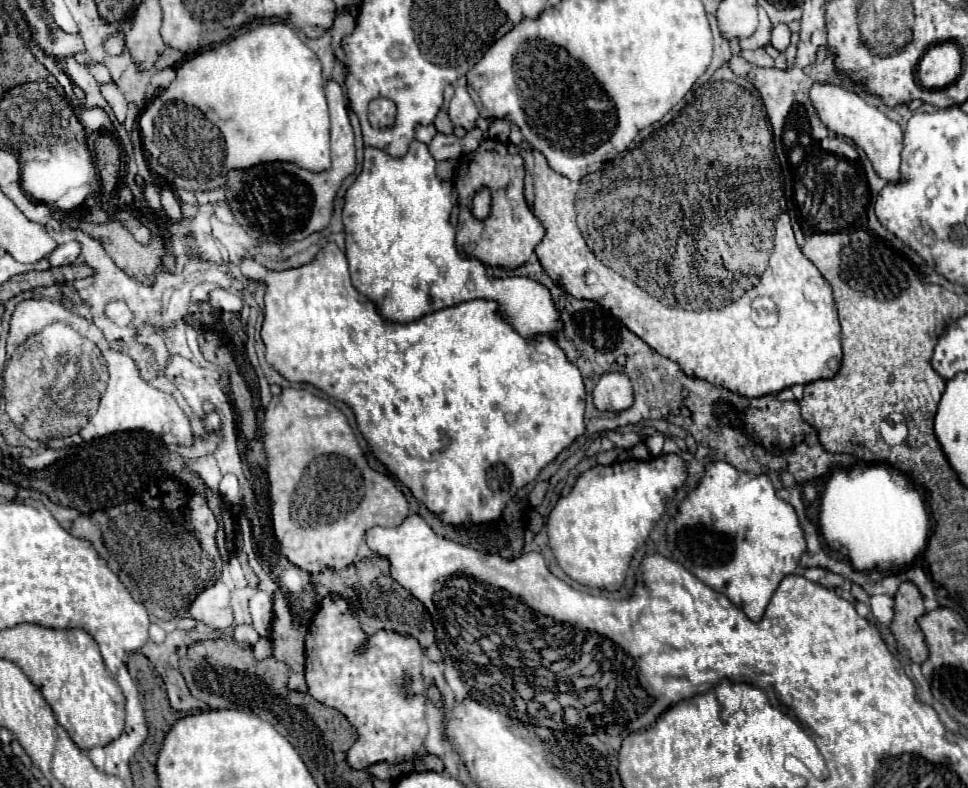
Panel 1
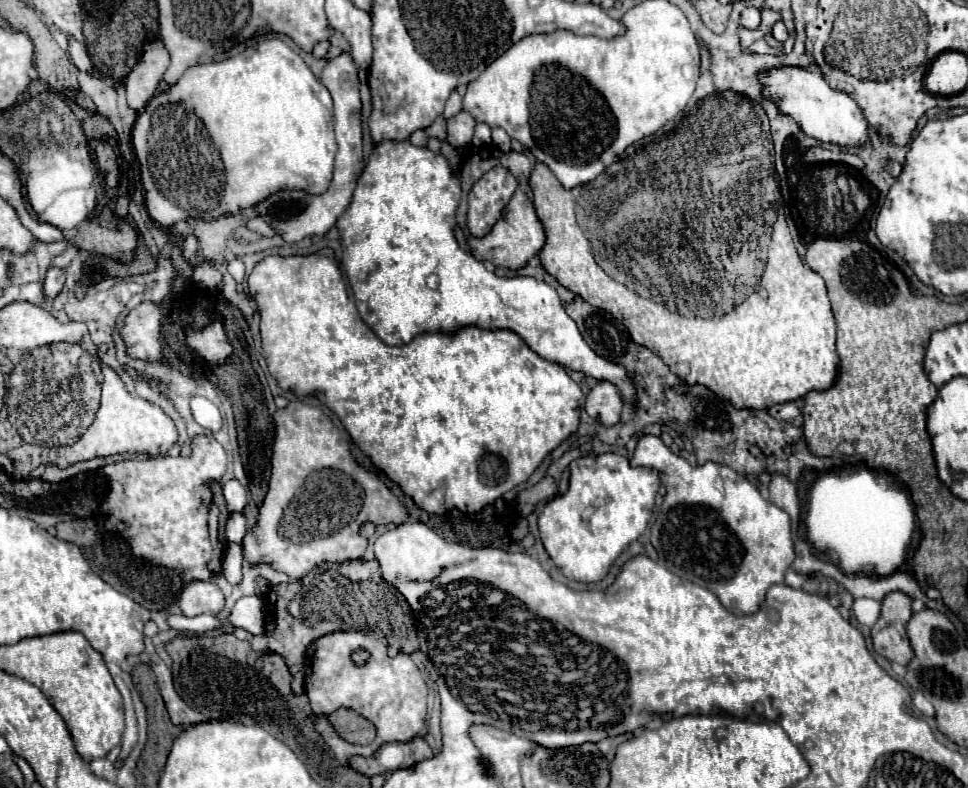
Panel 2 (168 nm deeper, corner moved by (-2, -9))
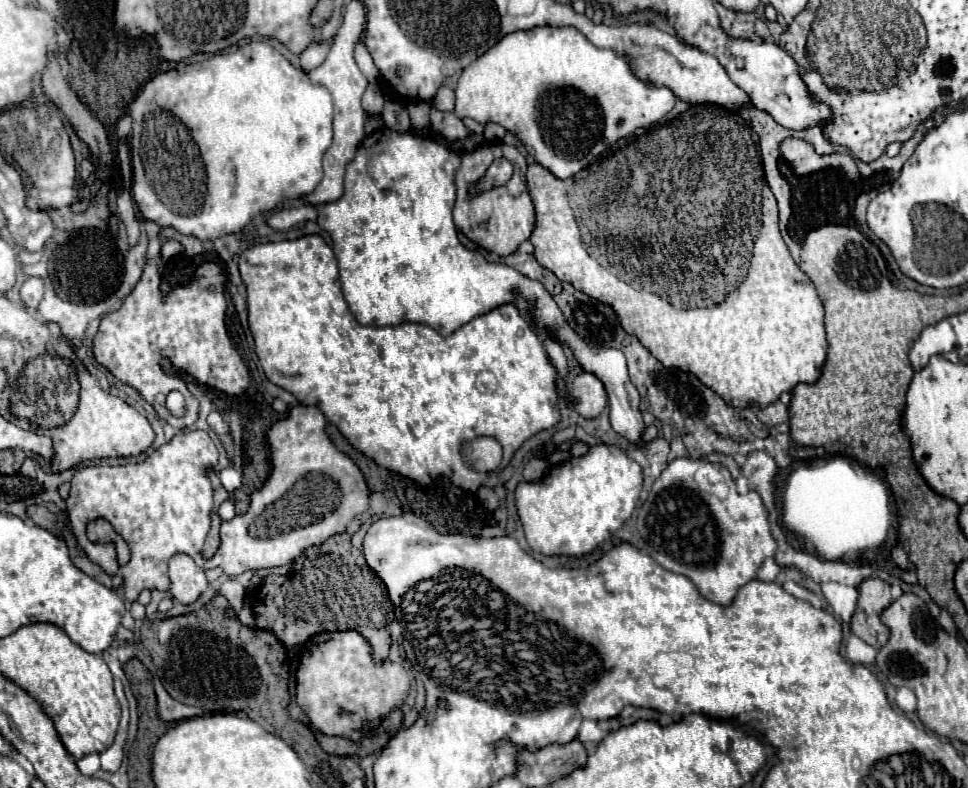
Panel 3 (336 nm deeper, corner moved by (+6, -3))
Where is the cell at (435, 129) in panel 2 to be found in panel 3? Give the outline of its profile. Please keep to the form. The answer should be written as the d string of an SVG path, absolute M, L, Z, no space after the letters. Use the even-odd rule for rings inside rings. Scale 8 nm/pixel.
M425 101L411 103L409 105L409 115L411 115L411 127L413 127L413 131L421 131L431 121L431 105L425 103Z

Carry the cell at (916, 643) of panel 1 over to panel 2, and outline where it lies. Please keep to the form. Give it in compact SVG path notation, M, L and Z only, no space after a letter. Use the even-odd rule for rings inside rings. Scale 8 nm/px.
M901 591L887 593L881 601L881 615L871 627L871 639L875 653L907 665L911 661L911 645L905 635L905 625L911 619L911 597Z

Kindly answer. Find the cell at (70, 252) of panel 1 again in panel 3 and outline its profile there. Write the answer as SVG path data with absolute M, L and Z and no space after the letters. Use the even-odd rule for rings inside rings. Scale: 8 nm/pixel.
M27 277L21 287L21 301L29 311L37 311L37 305L45 293L45 283L41 277Z

